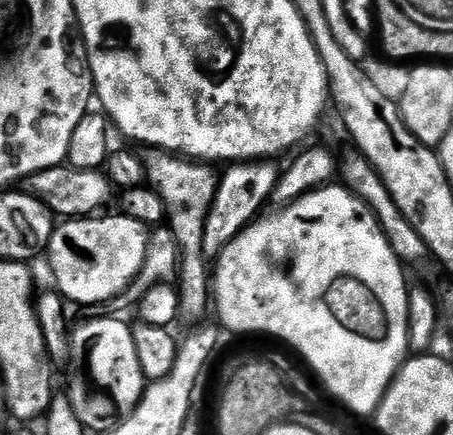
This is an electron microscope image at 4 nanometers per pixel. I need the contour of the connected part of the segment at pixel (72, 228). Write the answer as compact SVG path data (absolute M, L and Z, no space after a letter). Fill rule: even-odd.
M98 214L93 218L70 218L65 222L59 223L55 227L53 234L50 236L50 247L48 249L48 257L50 256L50 272L54 275L54 280L58 283L56 286L57 291L61 293L67 301L75 300L76 303L82 304L81 306L101 306L111 300L115 300L118 296L121 296L123 292L129 288L130 283L138 277L140 270L144 266L144 258L146 257L146 247L150 241L148 235L147 225L142 224L136 218L125 214L117 214L118 216L102 216L106 214Z

